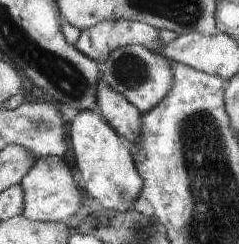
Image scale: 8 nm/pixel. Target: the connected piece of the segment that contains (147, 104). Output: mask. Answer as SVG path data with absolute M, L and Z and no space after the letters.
M142 45L122 46L116 48L108 60L97 61L103 78L108 86L124 94L142 114L148 114L152 108L164 102L164 98L170 94L174 86L174 68L170 64L170 59L165 56L158 56L151 50L144 48Z

